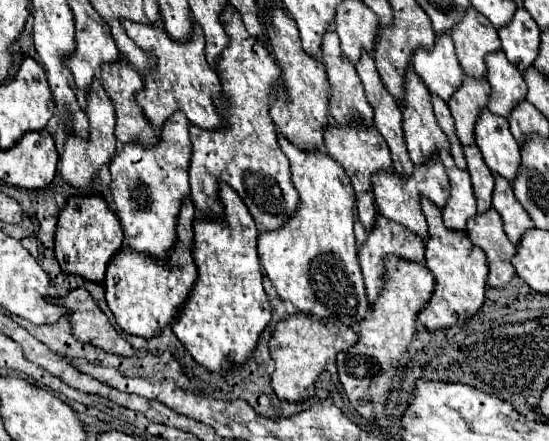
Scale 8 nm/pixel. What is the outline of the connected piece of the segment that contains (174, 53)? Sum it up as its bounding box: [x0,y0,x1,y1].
[122,20,224,130]

